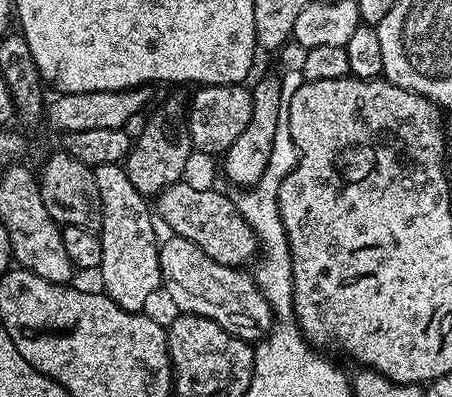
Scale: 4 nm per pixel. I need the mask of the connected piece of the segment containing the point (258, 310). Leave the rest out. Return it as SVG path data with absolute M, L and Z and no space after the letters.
M174 236L162 239L159 247L159 263L163 277L162 289L165 294L167 290L172 304L176 306L174 308L176 311L205 316L209 320L221 324L221 328L225 328L225 332L236 334L241 340L252 344L258 343L260 338L266 338L271 333L273 329L271 305L269 300L265 300L265 296L257 288L254 277L246 269L218 263L217 260L213 260L213 257L207 256L197 244L193 244L192 240Z

